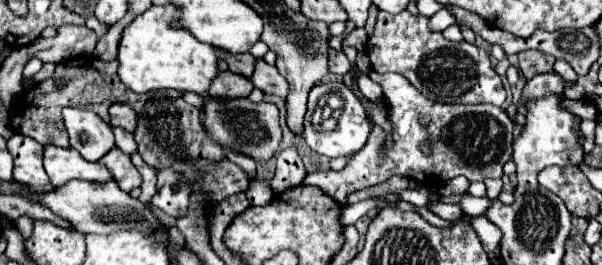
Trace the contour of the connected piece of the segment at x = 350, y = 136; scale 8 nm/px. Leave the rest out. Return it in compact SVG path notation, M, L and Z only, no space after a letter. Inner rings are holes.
M318 83L318 85L314 85L310 89L310 95L308 95L308 111L306 111L306 117L304 117L304 139L306 139L308 147L314 149L316 153L322 153L326 157L340 157L340 155L356 153L356 151L360 151L364 147L370 129L372 129L372 125L370 125L370 121L368 121L368 117L364 113L362 103L356 99L356 95L344 83ZM330 91L338 91L344 97L344 107L342 107L342 115L338 119L338 127L334 131L330 131L330 133L320 133L320 131L314 129L310 117L312 117L314 109L316 109L316 101L320 99L320 95L330 93Z

